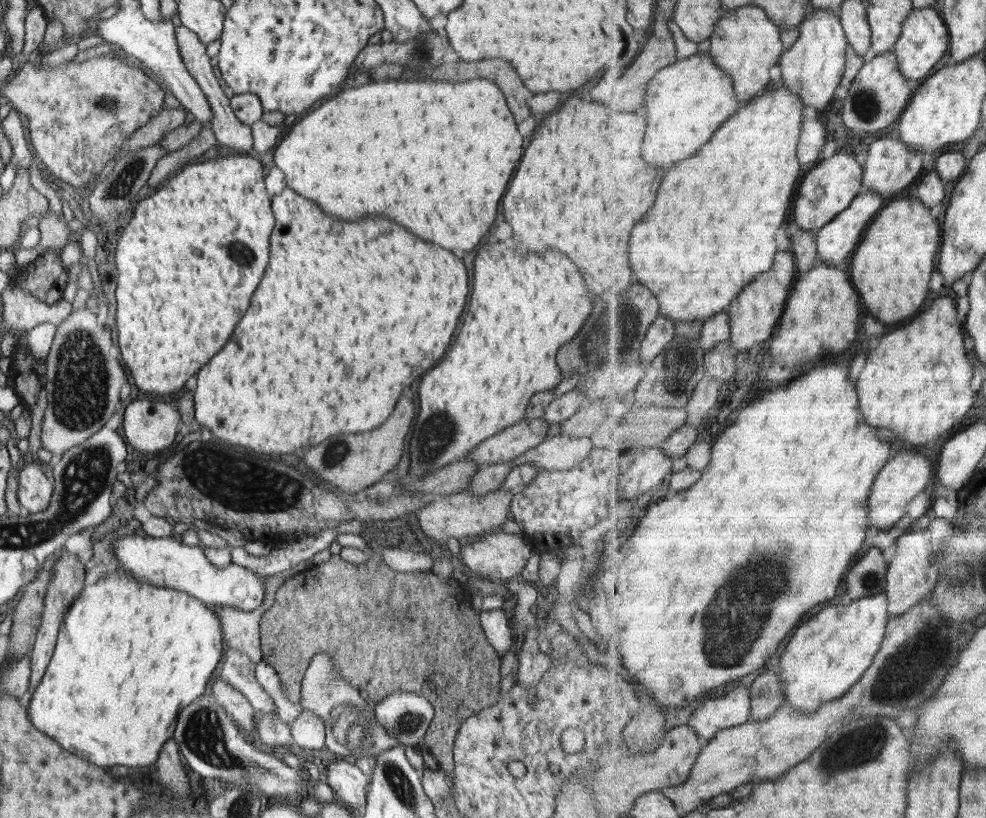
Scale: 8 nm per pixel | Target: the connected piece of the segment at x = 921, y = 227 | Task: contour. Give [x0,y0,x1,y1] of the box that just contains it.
[850,197,944,324]

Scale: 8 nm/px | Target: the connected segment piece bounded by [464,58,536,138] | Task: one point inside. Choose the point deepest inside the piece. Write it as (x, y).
(500, 73)

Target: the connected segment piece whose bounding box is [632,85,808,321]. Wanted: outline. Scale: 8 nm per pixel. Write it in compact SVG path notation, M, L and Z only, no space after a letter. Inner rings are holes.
M787 85L774 91L770 88L767 92L760 94L753 100L745 103L740 114L736 114L730 122L726 122L726 126L722 130L718 130L718 134L714 136L714 142L706 144L702 148L702 152L690 160L682 160L678 162L670 174L666 176L666 206L664 206L664 186L662 186L662 194L660 194L660 202L658 206L654 206L654 210L650 214L646 214L644 222L640 222L634 230L634 240L632 240L632 264L636 270L636 276L640 282L648 284L654 294L658 294L658 298L662 300L662 312L675 320L708 320L718 313L725 312L733 305L733 302L750 286L762 273L770 272L777 264L777 256L780 253L778 246L778 232L782 230L782 226L788 220L790 214L790 206L794 202L794 192L798 187L798 176L802 176L804 164L799 157L799 146L801 145L801 136L804 128L804 110L808 105L803 102L799 94L792 92Z

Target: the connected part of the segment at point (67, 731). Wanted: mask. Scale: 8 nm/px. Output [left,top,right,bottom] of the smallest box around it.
[26,568,224,769]

